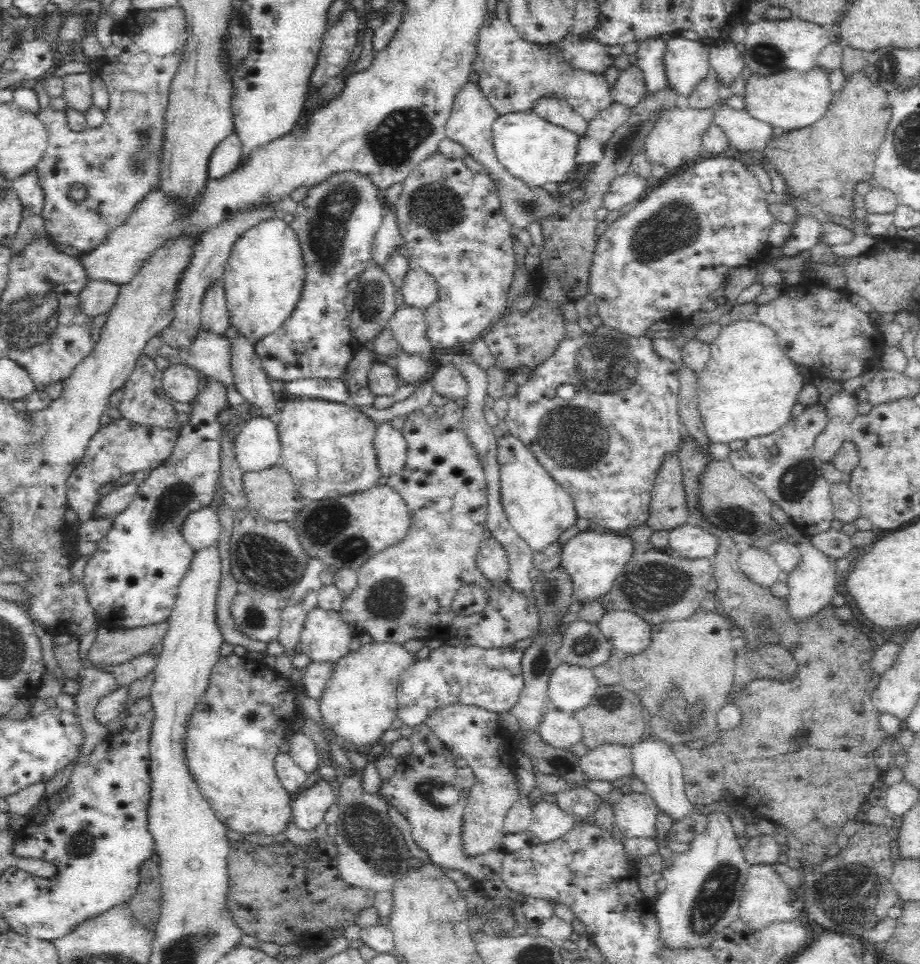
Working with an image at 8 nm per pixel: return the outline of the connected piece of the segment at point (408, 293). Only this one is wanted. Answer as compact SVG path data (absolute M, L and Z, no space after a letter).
M416 266L408 271L400 292L404 304L426 312L436 302L438 295L438 283L431 274Z

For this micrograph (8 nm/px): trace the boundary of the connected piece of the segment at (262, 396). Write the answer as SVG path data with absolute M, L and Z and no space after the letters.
M232 326L224 335L230 341L233 384L245 398L247 406L257 407L261 416L273 418L278 415L277 399L270 387L270 377L256 355L255 344Z

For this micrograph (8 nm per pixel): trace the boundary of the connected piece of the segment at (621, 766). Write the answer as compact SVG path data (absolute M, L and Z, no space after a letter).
M603 744L578 757L578 765L585 780L612 782L622 776L633 775L631 747Z

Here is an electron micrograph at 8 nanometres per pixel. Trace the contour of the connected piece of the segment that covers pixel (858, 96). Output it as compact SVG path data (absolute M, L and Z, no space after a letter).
M857 71L849 74L844 88L834 94L830 102L830 108L824 118L820 118L816 124L806 128L790 130L780 133L768 142L768 146L762 152L765 160L773 164L777 172L784 178L788 194L791 199L806 199L815 207L828 215L852 218L854 194L856 184L866 182L872 177L875 156L878 148L885 140L888 123L891 120L891 95L884 88L872 83L866 72Z

